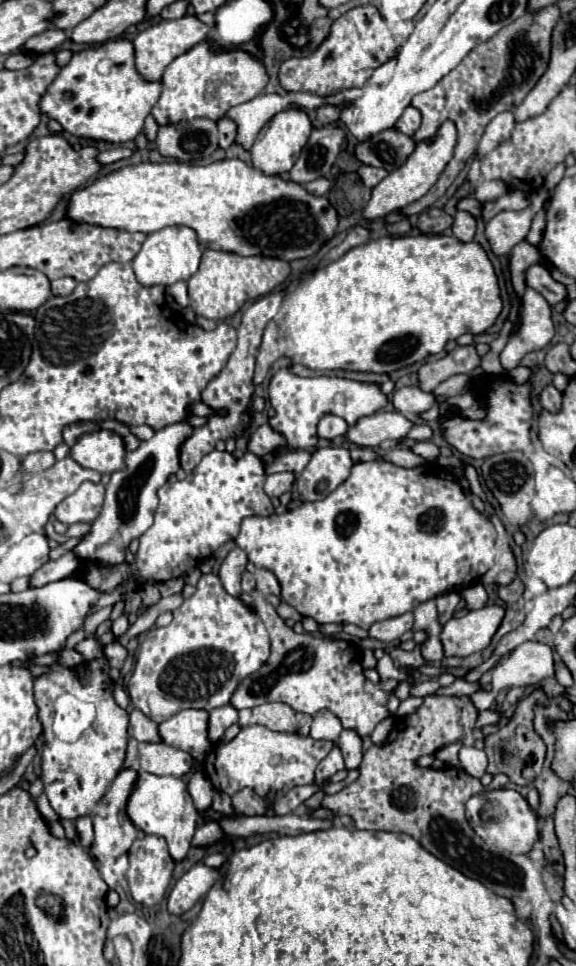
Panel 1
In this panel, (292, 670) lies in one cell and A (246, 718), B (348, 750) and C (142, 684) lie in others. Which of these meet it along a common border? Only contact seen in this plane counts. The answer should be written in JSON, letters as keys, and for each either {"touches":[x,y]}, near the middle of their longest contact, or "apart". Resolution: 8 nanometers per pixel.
{"A":{"touches":[271,701]},"B":{"touches":[354,732]},"C":{"touches":[264,662]}}

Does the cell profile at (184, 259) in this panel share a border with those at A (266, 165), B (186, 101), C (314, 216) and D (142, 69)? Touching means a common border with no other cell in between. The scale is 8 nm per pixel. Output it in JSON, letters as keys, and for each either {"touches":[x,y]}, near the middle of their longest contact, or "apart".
{"A":"apart","B":"apart","C":{"touches":[180,225]},"D":"apart"}

